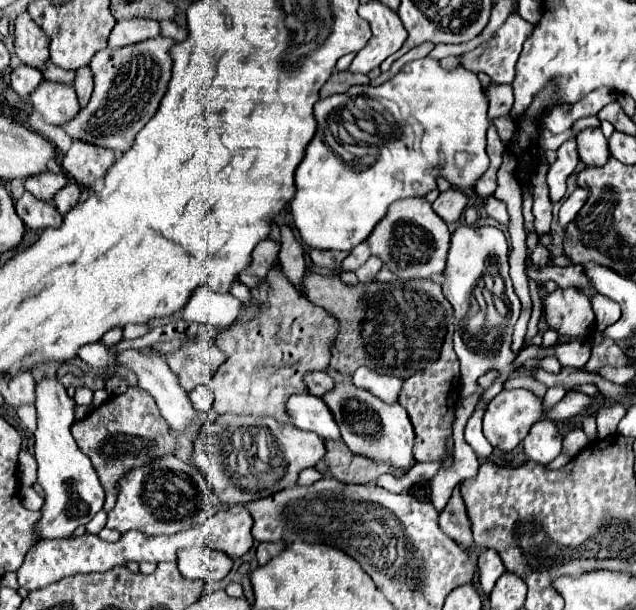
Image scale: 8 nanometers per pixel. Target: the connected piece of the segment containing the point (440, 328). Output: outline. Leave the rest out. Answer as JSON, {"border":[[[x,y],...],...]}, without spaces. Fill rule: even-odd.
{"border":[[[305,273],[301,293],[337,319],[339,331],[331,347],[329,369],[343,375],[353,375],[361,365],[399,379],[415,375],[423,365],[439,357],[447,321],[453,317],[453,307],[445,299],[441,285],[431,279],[345,285],[339,277]]]}

